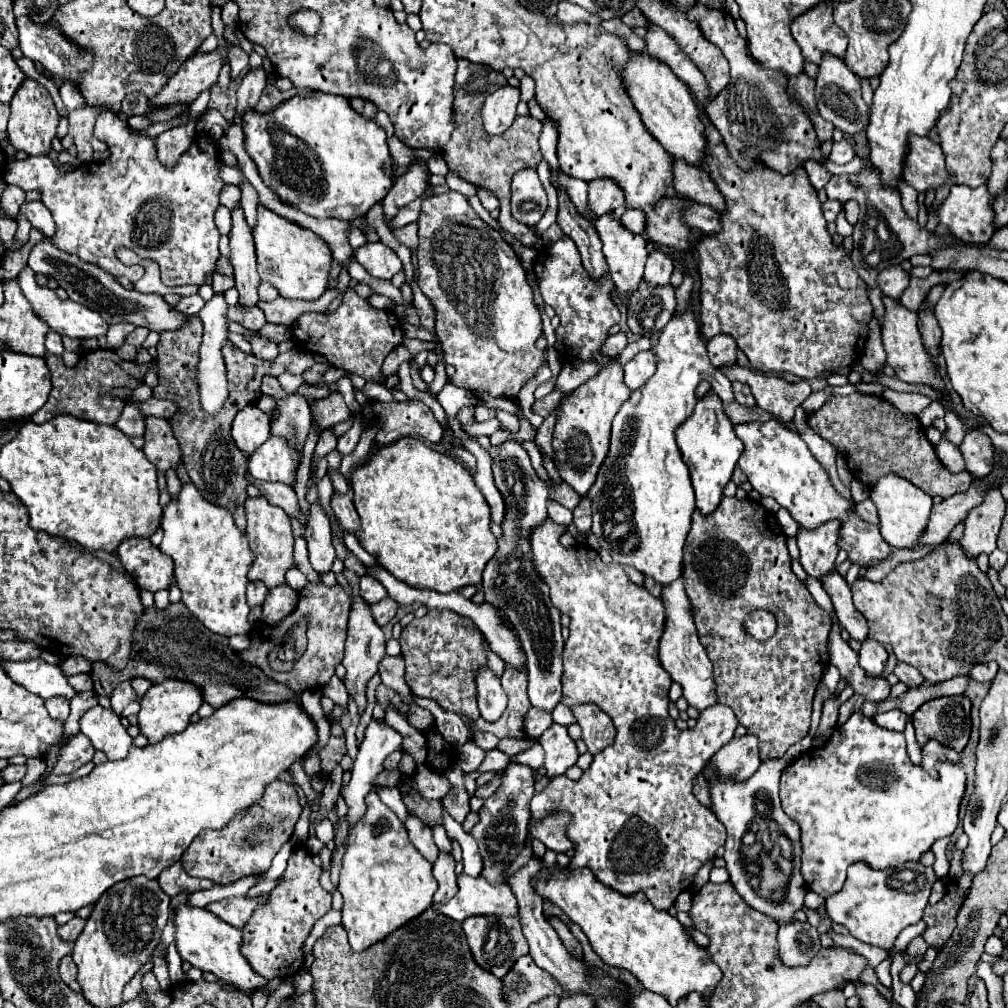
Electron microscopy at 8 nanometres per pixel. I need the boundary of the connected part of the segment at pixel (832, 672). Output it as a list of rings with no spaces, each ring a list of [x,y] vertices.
[[[829,665],[827,671],[823,674],[822,682],[828,687],[831,698],[836,698],[836,688],[840,682],[841,676],[837,668],[833,665]]]

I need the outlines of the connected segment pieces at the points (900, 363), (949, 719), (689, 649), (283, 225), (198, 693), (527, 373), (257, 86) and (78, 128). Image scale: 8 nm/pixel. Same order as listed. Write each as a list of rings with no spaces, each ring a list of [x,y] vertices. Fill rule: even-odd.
[[[884,298],[884,306],[886,306],[886,314],[884,314],[884,324],[882,324],[882,344],[886,350],[886,362],[888,366],[894,368],[896,378],[910,384],[928,384],[934,390],[944,392],[944,382],[938,376],[936,362],[932,360],[932,356],[926,352],[922,344],[922,336],[918,332],[918,322],[916,322],[918,320],[916,312],[906,310],[902,304],[898,304],[892,298]]]
[[[948,696],[922,704],[912,714],[912,724],[920,748],[928,740],[938,740],[942,746],[962,752],[970,736],[970,700],[966,696]]]
[[[680,578],[670,588],[662,588],[662,602],[666,604],[666,628],[660,638],[660,652],[658,652],[662,668],[670,674],[670,678],[674,682],[678,682],[682,686],[682,696],[686,698],[686,702],[702,712],[702,710],[718,704],[718,698],[716,698],[716,690],[714,690],[716,686],[714,686],[714,676],[712,676],[712,662],[706,656],[706,650],[698,640],[698,634],[696,634],[696,628],[692,622],[688,596],[682,588]]]
[[[258,206],[258,224],[254,228],[254,246],[258,258],[258,276],[270,282],[282,298],[318,300],[328,286],[328,272],[332,264],[332,250],[324,238],[316,236],[264,206]]]
[[[164,680],[154,684],[140,700],[140,712],[138,712],[138,726],[140,732],[154,744],[166,738],[168,734],[182,732],[190,724],[190,716],[198,712],[202,706],[202,690],[192,682],[176,682],[176,680]]]
[[[446,192],[446,194],[424,198],[422,210],[420,210],[420,216],[418,216],[418,238],[420,238],[420,242],[418,242],[418,286],[434,306],[434,312],[436,312],[434,328],[436,328],[436,336],[438,336],[438,342],[440,342],[440,348],[442,348],[442,354],[444,354],[444,362],[456,368],[456,374],[452,376],[452,384],[460,386],[464,390],[470,390],[474,394],[488,392],[494,398],[516,400],[522,386],[538,372],[538,368],[544,362],[544,350],[538,350],[534,346],[536,340],[542,336],[542,320],[540,320],[540,312],[538,312],[538,308],[532,300],[532,288],[528,286],[526,272],[524,272],[520,260],[516,258],[514,250],[506,244],[506,240],[500,238],[500,234],[496,230],[488,228],[486,224],[484,224],[484,228],[476,228],[476,226],[482,226],[482,220],[476,216],[476,212],[472,210],[472,206],[468,204],[468,200],[462,194]]]
[[[262,68],[260,70],[250,70],[244,76],[244,80],[242,80],[240,88],[238,88],[238,94],[236,94],[238,96],[238,100],[236,100],[236,112],[234,112],[234,122],[236,124],[242,126],[244,112],[250,112],[256,106],[260,94],[264,90],[264,86],[266,86],[266,72]]]
[[[108,104],[86,106],[86,108],[70,112],[70,116],[68,116],[68,120],[70,120],[70,134],[74,136],[74,144],[78,148],[78,158],[82,162],[90,160],[90,156],[92,156],[92,146],[90,146],[92,128],[94,128],[98,112],[104,112],[104,110],[110,110],[110,106]]]

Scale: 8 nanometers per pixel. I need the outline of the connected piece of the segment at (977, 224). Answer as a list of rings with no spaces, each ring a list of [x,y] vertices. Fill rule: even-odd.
[[[954,184],[938,208],[938,218],[956,238],[968,244],[988,244],[996,232],[990,196],[986,186],[970,188]]]

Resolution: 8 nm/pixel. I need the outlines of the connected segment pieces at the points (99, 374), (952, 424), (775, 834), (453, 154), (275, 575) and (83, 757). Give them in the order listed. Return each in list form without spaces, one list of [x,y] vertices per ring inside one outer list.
[[[108,348],[84,352],[74,368],[66,368],[62,358],[54,356],[50,352],[46,352],[44,360],[46,360],[46,366],[48,366],[50,378],[52,378],[52,392],[50,392],[48,402],[36,414],[32,414],[32,420],[36,424],[42,424],[42,422],[46,422],[58,414],[70,414],[70,416],[76,416],[76,418],[82,418],[88,422],[112,426],[118,420],[126,402],[114,400],[114,396],[106,396],[106,390],[120,388],[120,386],[136,388],[138,384],[144,382],[144,374],[148,368],[144,364],[138,366],[134,362],[122,360],[122,358],[118,358],[118,354],[114,350],[108,350]]]
[[[946,412],[946,416],[944,416],[944,420],[946,420],[946,426],[948,426],[948,430],[946,430],[946,434],[944,434],[944,438],[946,440],[950,440],[950,442],[954,442],[954,444],[960,444],[962,442],[962,438],[964,438],[964,432],[966,430],[970,430],[968,426],[964,426],[962,422],[960,422],[960,418],[954,414],[954,412]]]
[[[802,738],[786,752],[786,756],[780,760],[776,758],[762,762],[760,768],[742,782],[718,776],[712,762],[708,762],[704,768],[704,776],[710,788],[710,810],[728,830],[724,860],[730,882],[750,908],[774,918],[778,924],[794,922],[794,912],[802,908],[804,896],[808,892],[800,874],[800,828],[780,808],[778,780],[780,772],[802,752],[810,750],[810,746],[812,738]]]
[[[456,58],[456,62],[458,62],[458,68],[454,78],[456,86],[454,86],[454,104],[452,104],[456,130],[450,142],[446,144],[446,148],[442,148],[442,158],[446,160],[452,172],[462,176],[470,184],[492,190],[500,200],[500,218],[498,218],[500,228],[516,236],[522,244],[530,246],[536,240],[536,236],[524,224],[518,224],[510,214],[510,176],[518,168],[536,168],[538,162],[542,160],[542,154],[538,148],[542,124],[530,115],[517,116],[512,126],[504,132],[504,136],[486,134],[480,120],[480,108],[486,96],[490,96],[494,90],[506,84],[506,78],[500,72],[486,68],[484,64],[470,64],[470,60],[462,60],[462,58]]]
[[[262,496],[246,500],[246,518],[248,518],[246,536],[250,540],[250,550],[256,556],[256,560],[248,572],[248,580],[260,580],[266,584],[268,590],[286,584],[284,576],[294,566],[294,556],[292,556],[294,536],[292,536],[290,518],[286,516],[286,512],[282,512],[282,508],[272,506]]]
[[[80,732],[66,740],[62,744],[62,752],[60,752],[60,758],[58,758],[58,764],[54,766],[54,772],[56,776],[60,774],[72,774],[74,770],[78,770],[80,766],[84,766],[86,762],[92,760],[94,756],[94,746],[90,744],[90,740],[86,740],[86,736],[82,736]]]

